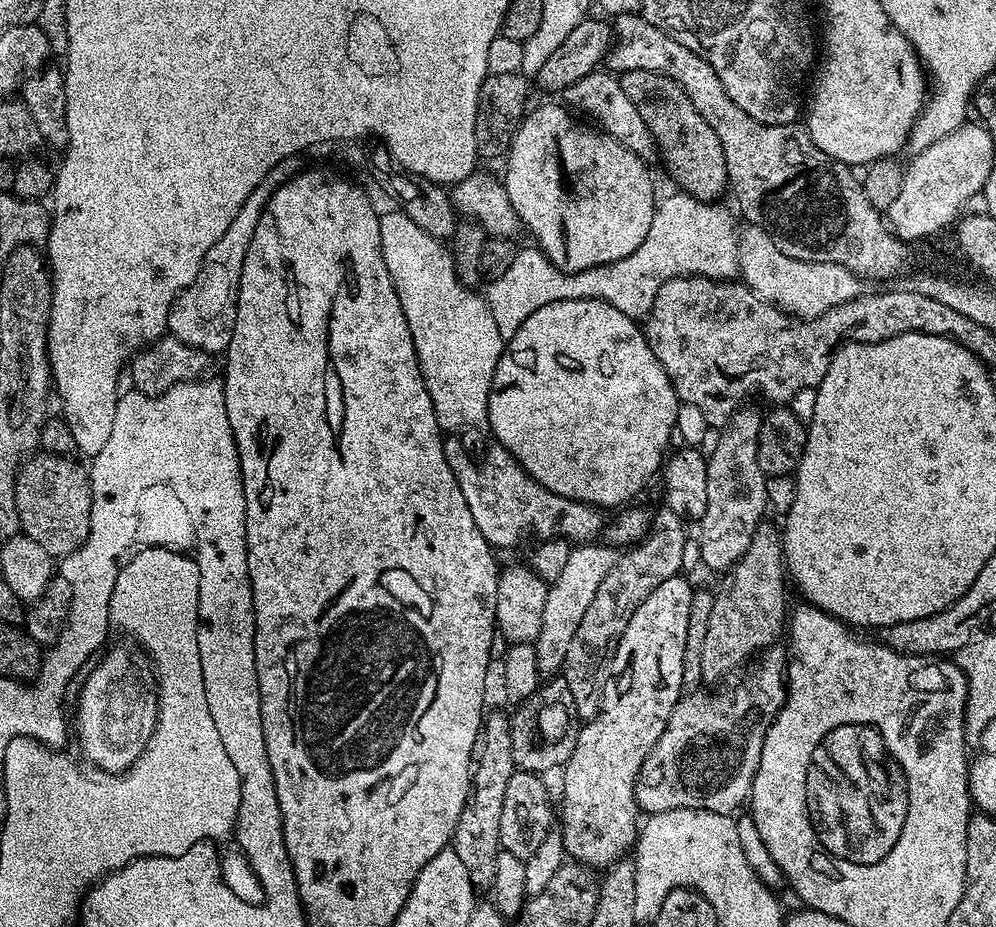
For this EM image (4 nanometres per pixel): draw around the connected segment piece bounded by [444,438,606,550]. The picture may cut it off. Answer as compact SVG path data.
M460 438L444 440L446 462L450 462L458 486L462 486L462 500L470 506L470 514L474 514L474 526L482 530L482 538L486 538L493 549L512 548L531 532L537 532L541 541L560 537L569 542L592 542L595 536L597 539L603 533L606 517L601 509L546 490L546 486L534 482L534 478L530 478L530 474L526 474L521 464L500 444L489 443L479 464L472 460L463 442L456 439Z

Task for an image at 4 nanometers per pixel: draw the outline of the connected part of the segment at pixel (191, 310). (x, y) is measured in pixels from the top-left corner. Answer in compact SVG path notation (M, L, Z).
M287 160L280 163L267 175L250 196L242 204L230 227L226 229L222 238L215 242L214 246L207 251L206 258L191 286L184 288L171 306L168 315L169 333L180 341L192 347L199 348L209 355L225 353L233 338L234 322L237 321L237 294L240 285L242 262L249 250L250 238L253 237L254 229L258 226L258 218L266 202L272 196L275 188L280 187L285 181L292 178L296 172L293 161Z

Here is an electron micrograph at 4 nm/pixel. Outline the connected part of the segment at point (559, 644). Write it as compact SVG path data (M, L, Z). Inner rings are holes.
M576 546L571 549L565 564L560 567L555 581L548 584L546 602L542 606L542 630L534 642L538 670L542 674L556 674L561 671L566 662L566 654L570 650L570 641L582 623L590 602L594 602L594 594L598 594L598 586L602 586L602 578L614 570L618 559L614 547Z

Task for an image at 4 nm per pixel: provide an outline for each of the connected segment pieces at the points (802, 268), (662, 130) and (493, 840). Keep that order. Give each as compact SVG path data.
M745 223L738 235L739 279L767 304L774 304L777 308L783 308L811 322L826 314L826 310L842 306L842 302L850 302L855 296L861 295L860 277L846 270L846 266L838 266L834 262L802 262L790 258L778 250L774 238L770 238L766 229L757 224Z
M646 70L623 73L619 82L622 90L626 90L626 98L634 102L634 110L638 110L642 122L646 122L656 143L659 159L664 159L669 174L676 179L675 187L699 200L719 201L720 195L728 188L726 154L722 154L718 134L710 130L710 122L706 122L706 118L694 110L694 102L686 98L686 90L682 90L678 82Z
M489 711L482 720L482 731L478 741L478 755L474 760L472 783L468 785L466 806L462 810L462 818L458 818L458 826L452 835L450 847L462 858L462 866L470 874L473 885L491 885L496 873L496 859L501 851L500 823L502 822L502 797L506 794L506 785L512 773L517 771L512 747L510 746L510 730L512 721L509 713Z

